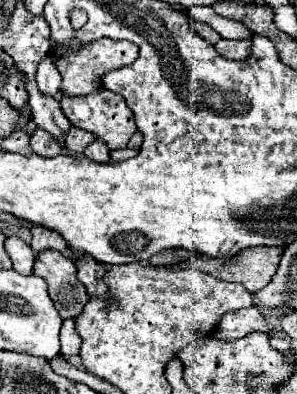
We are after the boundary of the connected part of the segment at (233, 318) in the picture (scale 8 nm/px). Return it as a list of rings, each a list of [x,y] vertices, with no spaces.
[[[251,307],[251,311],[233,311],[223,317],[223,325],[217,327],[217,339],[233,341],[241,339],[253,331],[269,331],[269,321],[261,315],[257,307]]]

